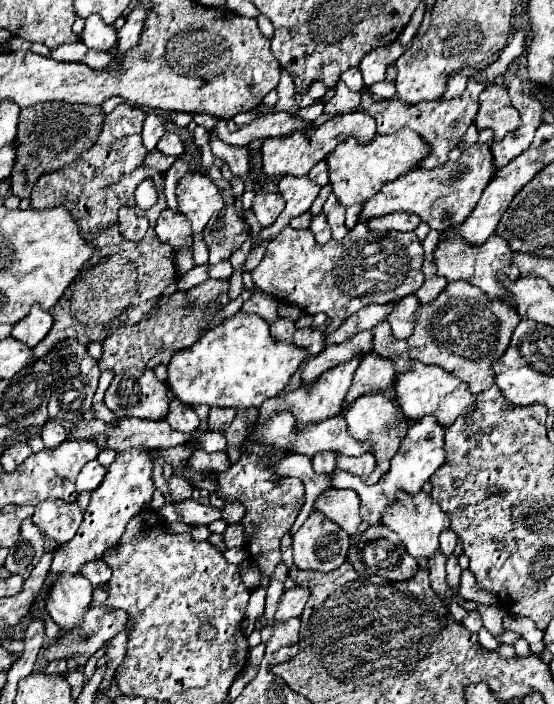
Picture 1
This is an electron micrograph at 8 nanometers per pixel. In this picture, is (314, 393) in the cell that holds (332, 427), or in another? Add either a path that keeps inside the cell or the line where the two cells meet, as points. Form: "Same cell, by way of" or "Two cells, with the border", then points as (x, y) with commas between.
Two cells, with the border (267, 421), (277, 412), (290, 412), (295, 417), (295, 428), (302, 430), (309, 424), (316, 424), (317, 422), (327, 420), (327, 418), (343, 414)

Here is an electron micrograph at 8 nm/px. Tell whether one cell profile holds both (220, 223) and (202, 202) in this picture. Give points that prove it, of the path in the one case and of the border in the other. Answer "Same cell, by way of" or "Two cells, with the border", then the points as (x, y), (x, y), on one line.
Two cells, with the border (208, 263), (209, 253), (202, 233), (209, 220), (217, 212), (225, 208), (227, 198)

